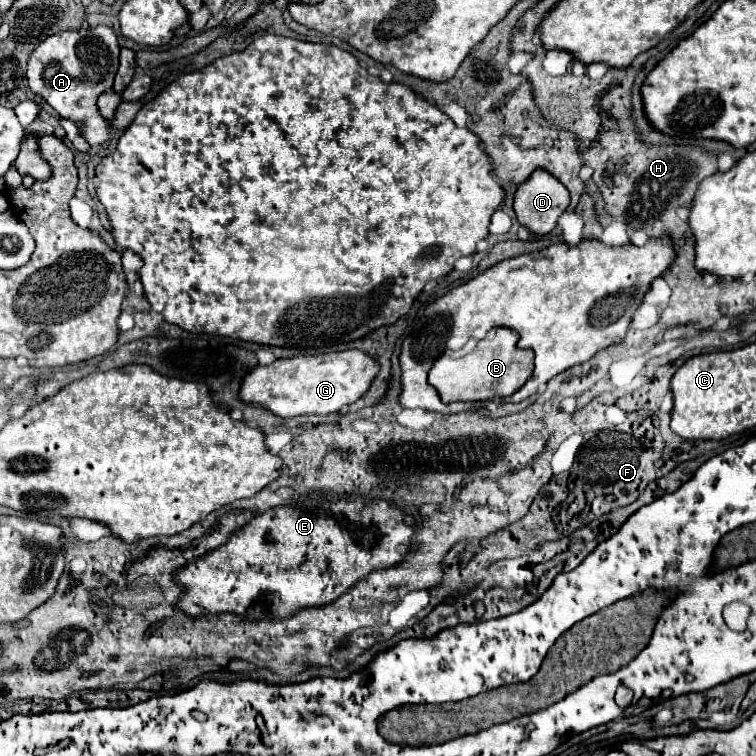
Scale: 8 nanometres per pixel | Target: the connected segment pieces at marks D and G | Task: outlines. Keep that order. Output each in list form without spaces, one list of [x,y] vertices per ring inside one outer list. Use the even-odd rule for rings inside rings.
[[[533,172],[529,180],[517,186],[513,210],[521,226],[529,228],[535,236],[549,234],[559,216],[569,206],[567,188],[549,172]]]
[[[361,350],[281,358],[269,366],[251,370],[243,380],[239,396],[245,404],[263,406],[281,418],[301,414],[331,414],[357,402],[369,390],[377,372],[379,364]]]

